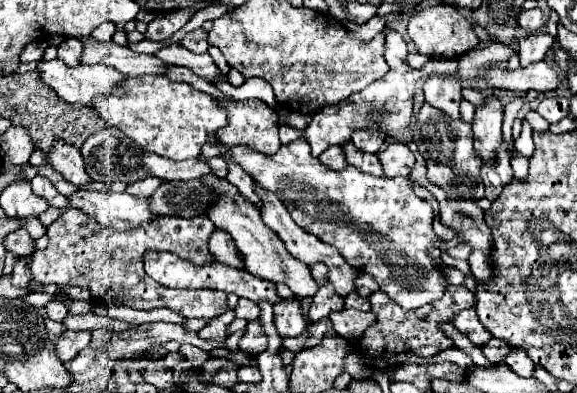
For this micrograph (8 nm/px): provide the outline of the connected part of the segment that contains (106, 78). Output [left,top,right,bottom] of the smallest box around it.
[36,59,124,107]

